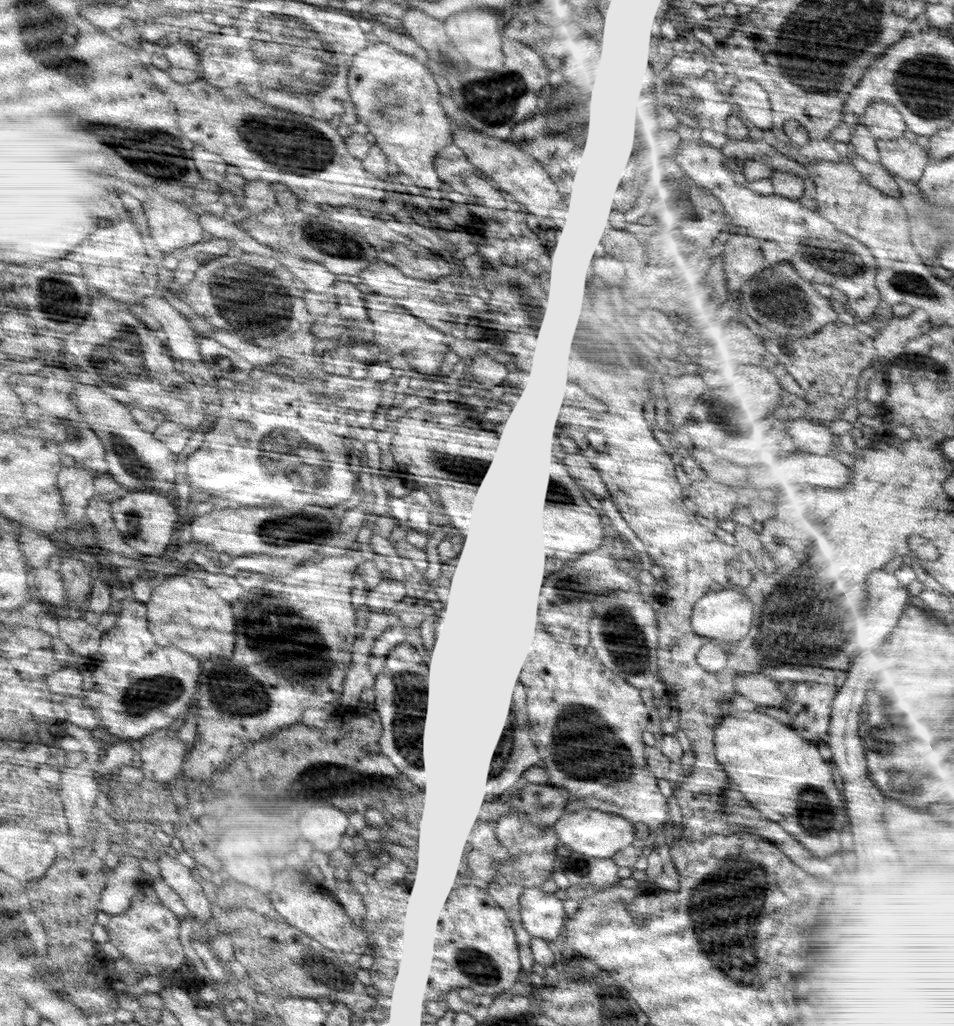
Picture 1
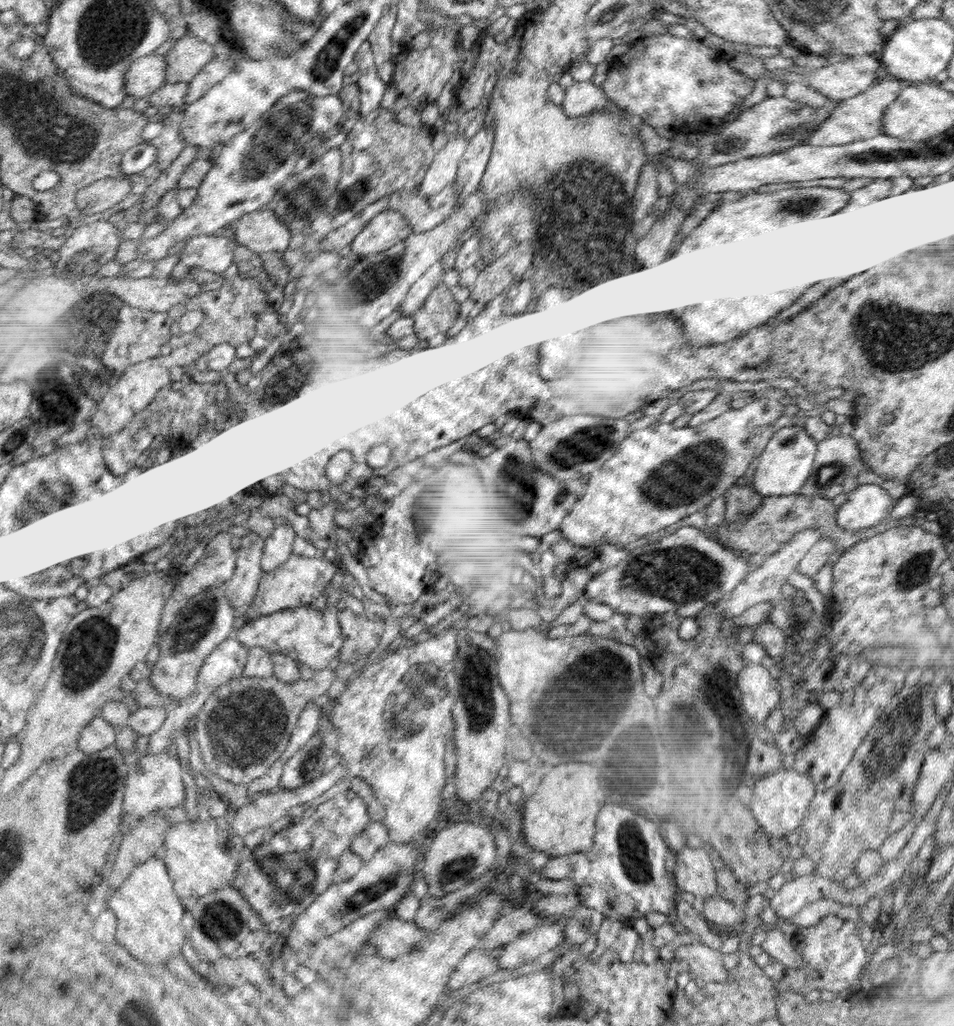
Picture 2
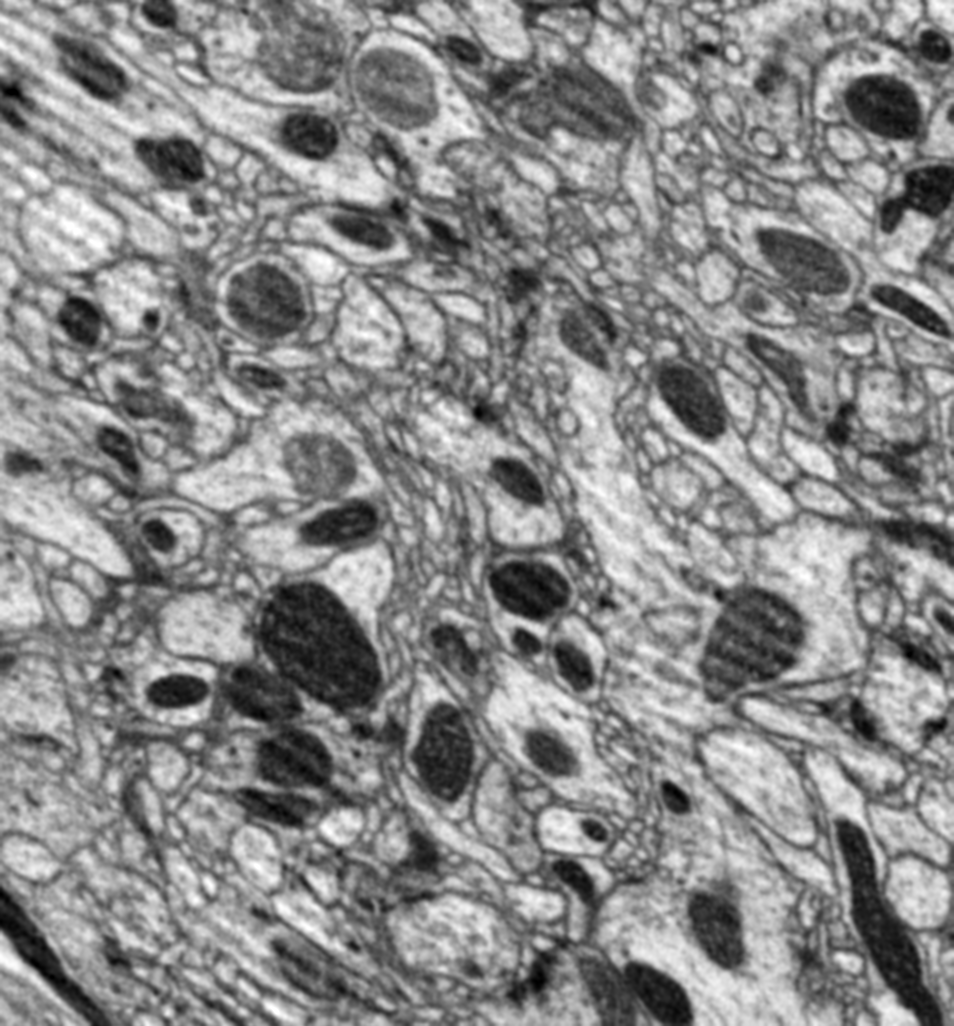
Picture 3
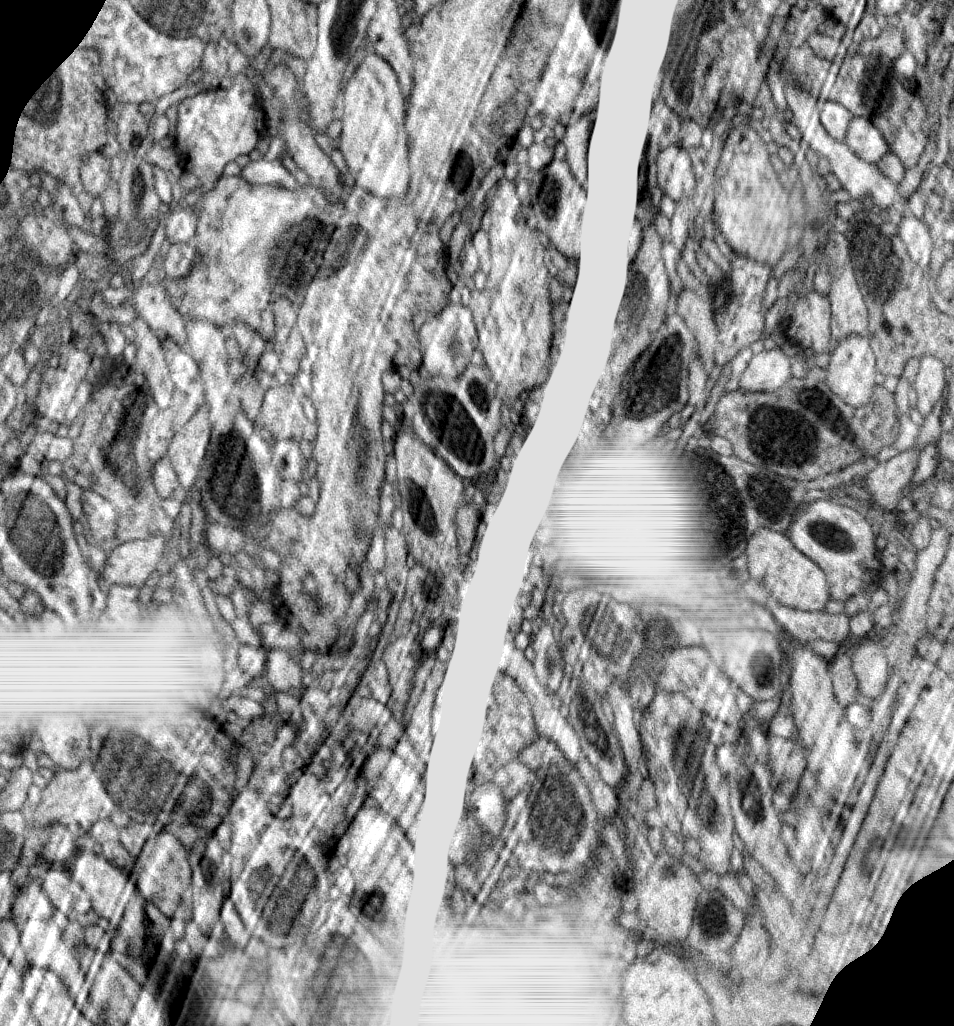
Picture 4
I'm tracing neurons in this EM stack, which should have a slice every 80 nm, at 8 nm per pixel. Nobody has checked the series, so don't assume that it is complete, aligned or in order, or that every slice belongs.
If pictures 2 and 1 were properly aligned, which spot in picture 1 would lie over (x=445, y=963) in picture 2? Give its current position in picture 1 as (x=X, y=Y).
(x=47, y=522)

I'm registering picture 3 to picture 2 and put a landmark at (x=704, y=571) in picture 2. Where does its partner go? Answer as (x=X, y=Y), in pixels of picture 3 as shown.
(x=453, y=776)

